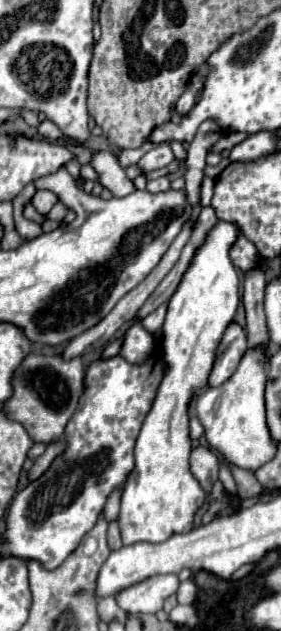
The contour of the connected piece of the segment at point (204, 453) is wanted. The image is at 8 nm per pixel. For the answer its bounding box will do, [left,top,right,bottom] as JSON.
[191,447,221,493]

